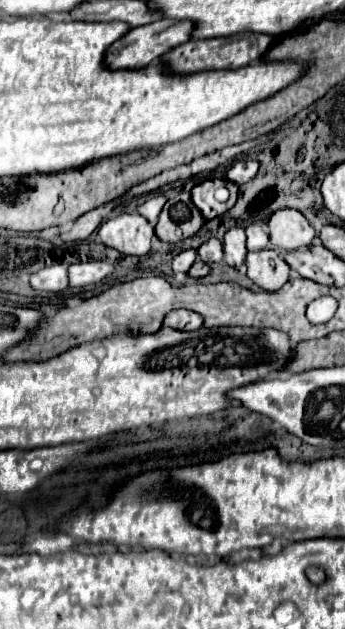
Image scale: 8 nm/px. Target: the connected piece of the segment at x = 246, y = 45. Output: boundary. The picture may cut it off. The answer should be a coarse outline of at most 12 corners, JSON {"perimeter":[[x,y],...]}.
{"perimeter":[[264,33],[192,39],[162,55],[174,71],[240,69],[278,39]]}

